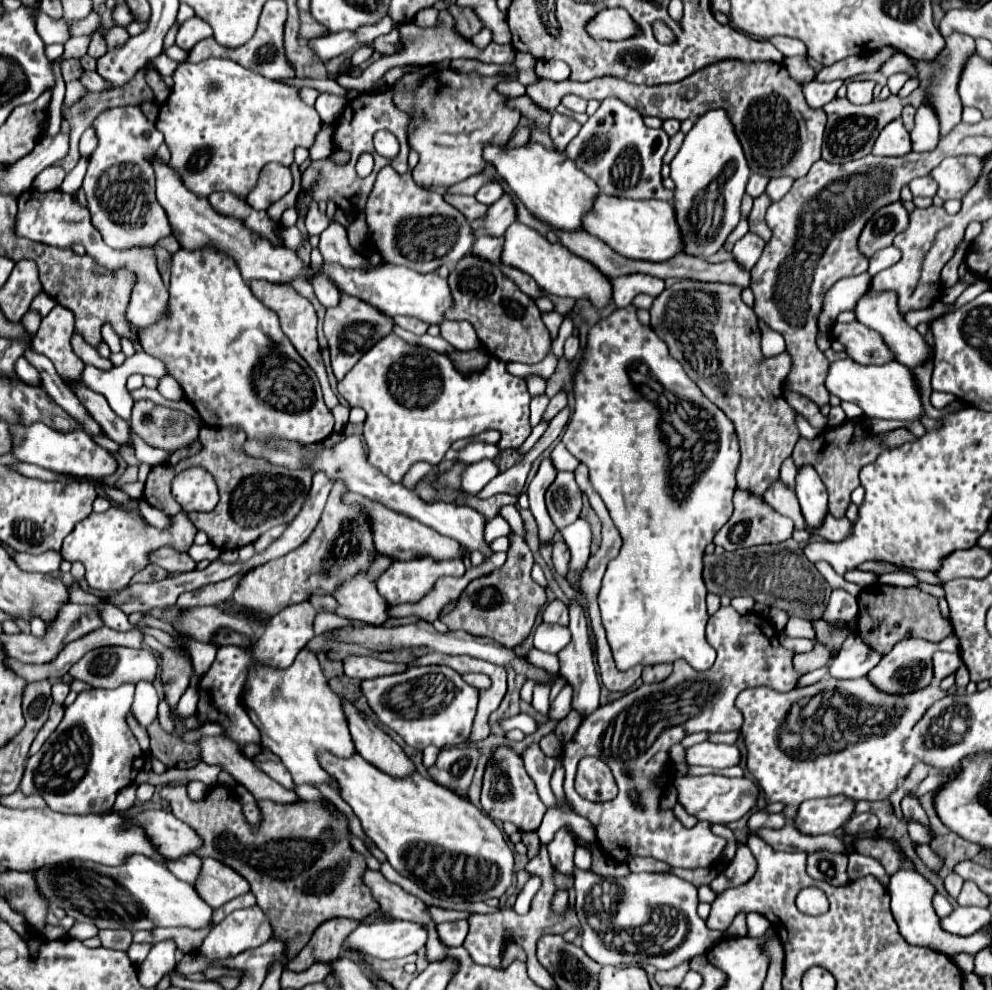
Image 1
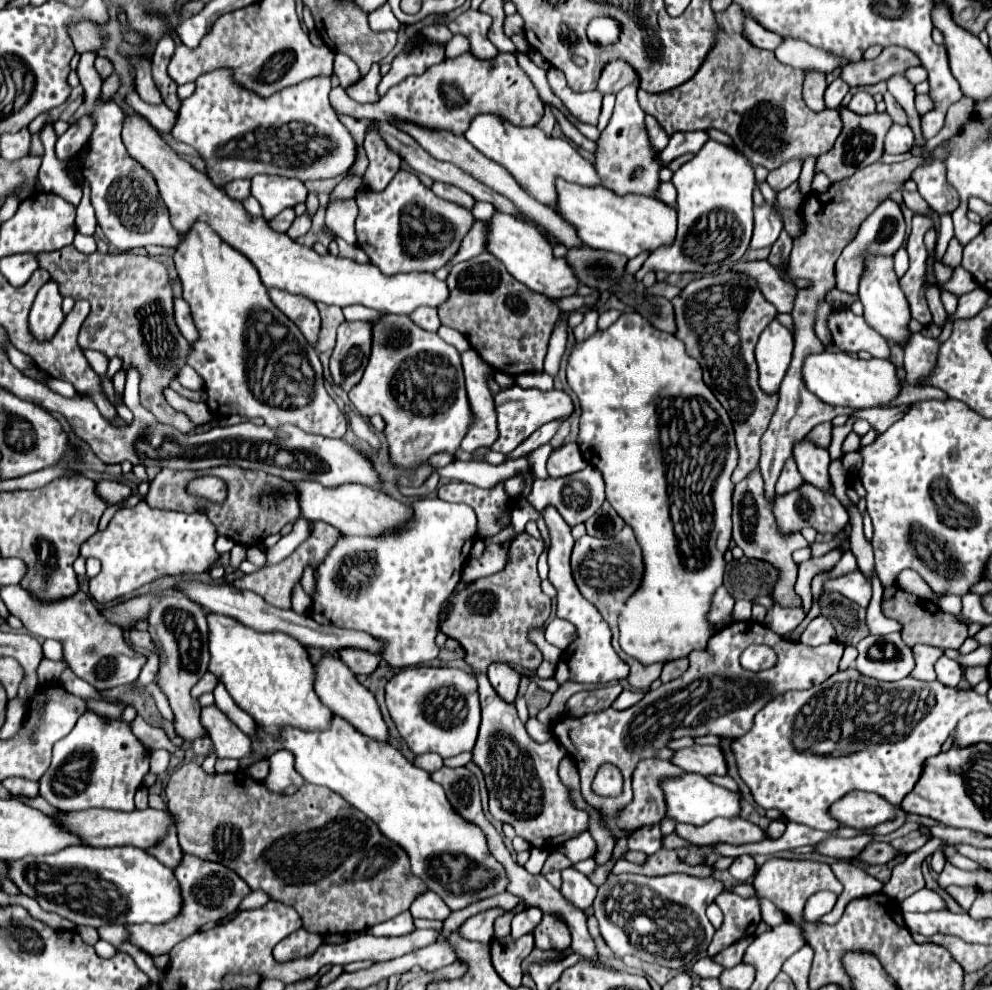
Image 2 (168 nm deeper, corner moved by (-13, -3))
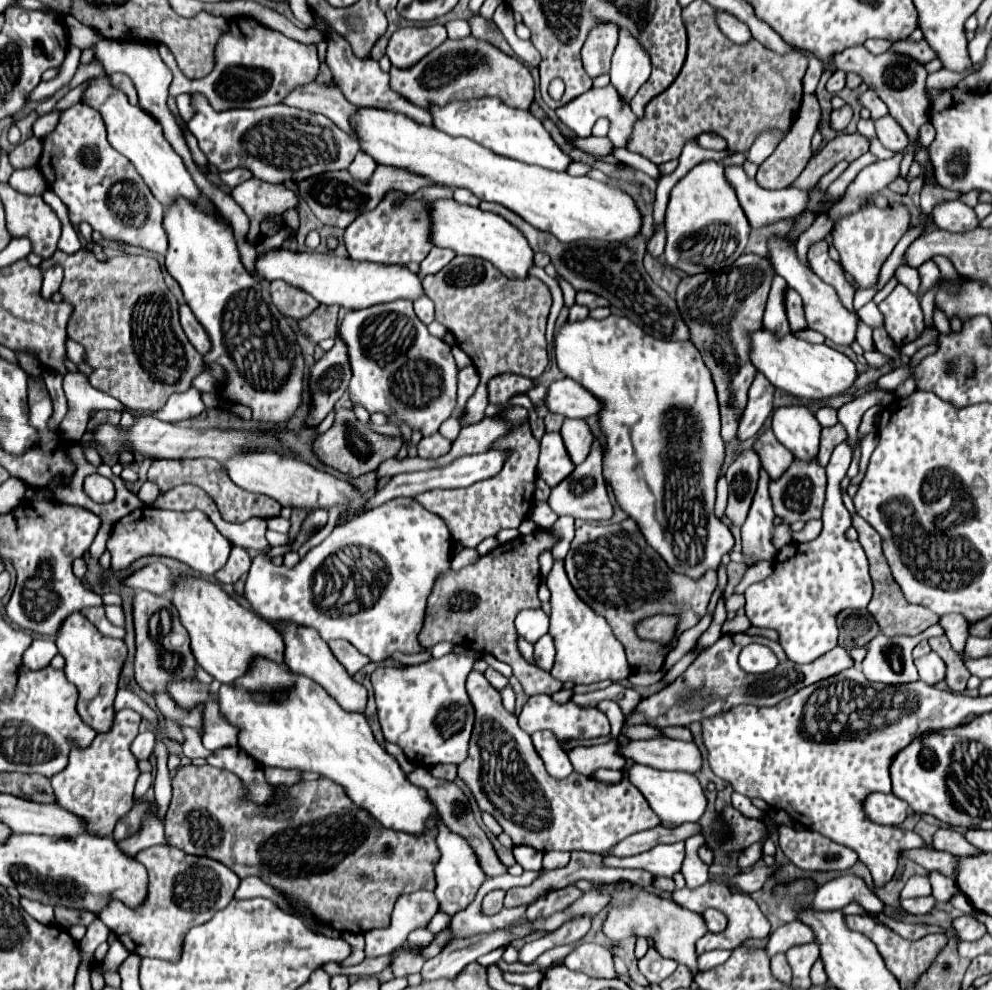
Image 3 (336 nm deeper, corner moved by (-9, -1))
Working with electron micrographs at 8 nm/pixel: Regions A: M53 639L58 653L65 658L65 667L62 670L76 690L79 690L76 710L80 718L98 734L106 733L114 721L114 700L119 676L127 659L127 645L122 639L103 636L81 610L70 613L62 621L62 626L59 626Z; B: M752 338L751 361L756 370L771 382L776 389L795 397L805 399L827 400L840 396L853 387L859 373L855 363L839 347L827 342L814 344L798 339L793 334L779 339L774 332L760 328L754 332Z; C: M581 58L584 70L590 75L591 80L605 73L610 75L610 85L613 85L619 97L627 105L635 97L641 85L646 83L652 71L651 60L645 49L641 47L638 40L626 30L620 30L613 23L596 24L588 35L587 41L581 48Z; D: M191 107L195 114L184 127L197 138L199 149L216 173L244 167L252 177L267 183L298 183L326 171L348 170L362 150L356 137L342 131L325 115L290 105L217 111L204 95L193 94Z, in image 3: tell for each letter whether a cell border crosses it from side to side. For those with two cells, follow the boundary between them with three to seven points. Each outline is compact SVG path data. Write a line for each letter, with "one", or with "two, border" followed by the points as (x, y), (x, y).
A: one
B: one
C: two, border (619, 29), (611, 56), (609, 73)
D: one

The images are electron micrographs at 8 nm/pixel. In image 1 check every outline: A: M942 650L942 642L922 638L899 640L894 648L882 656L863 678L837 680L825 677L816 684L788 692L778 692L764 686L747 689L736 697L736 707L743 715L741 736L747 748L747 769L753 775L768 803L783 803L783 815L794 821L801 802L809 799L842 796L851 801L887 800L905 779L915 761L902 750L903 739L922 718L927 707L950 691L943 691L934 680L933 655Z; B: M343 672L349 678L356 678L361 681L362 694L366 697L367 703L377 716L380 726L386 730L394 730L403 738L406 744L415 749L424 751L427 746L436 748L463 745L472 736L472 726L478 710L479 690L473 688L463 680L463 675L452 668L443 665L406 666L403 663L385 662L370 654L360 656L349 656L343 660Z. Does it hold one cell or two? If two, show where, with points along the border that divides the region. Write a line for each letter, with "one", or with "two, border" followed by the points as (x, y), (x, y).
A: two, border (865, 676), (880, 692), (895, 695), (923, 689), (933, 679)
B: two, border (408, 667), (399, 673), (380, 675), (361, 681)

